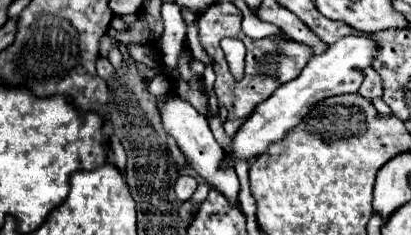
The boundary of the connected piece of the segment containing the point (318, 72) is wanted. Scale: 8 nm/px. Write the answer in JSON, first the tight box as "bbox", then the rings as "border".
{"bbox":[224,35,376,167],"border":[[[348,35],[346,39],[340,39],[338,43],[330,45],[324,55],[312,57],[310,63],[306,63],[306,67],[294,81],[278,87],[278,91],[274,91],[274,95],[266,99],[266,103],[260,103],[254,109],[254,113],[246,119],[242,129],[234,135],[234,141],[232,141],[234,155],[226,155],[224,163],[232,167],[234,159],[248,161],[252,157],[262,155],[262,151],[266,151],[270,143],[276,143],[278,139],[282,139],[282,135],[286,135],[290,127],[294,127],[294,123],[300,123],[306,111],[310,111],[314,103],[332,95],[358,93],[358,87],[364,79],[364,69],[370,67],[374,61],[374,51],[376,49],[372,39]]]}

